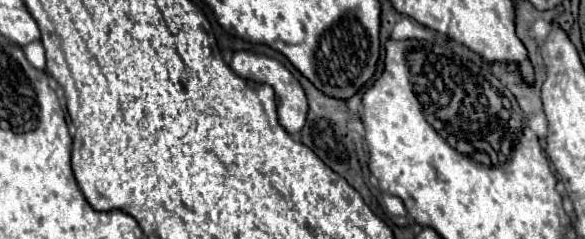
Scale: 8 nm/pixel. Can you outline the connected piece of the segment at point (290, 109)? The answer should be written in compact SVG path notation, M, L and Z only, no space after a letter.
M239 51L233 55L231 61L231 69L243 77L243 79L251 79L255 83L265 83L271 85L275 89L275 99L277 99L277 113L279 113L279 123L291 133L291 135L299 135L301 129L305 127L305 119L307 119L307 97L305 91L301 89L301 83L277 61L265 55L255 55L255 53L245 53Z

